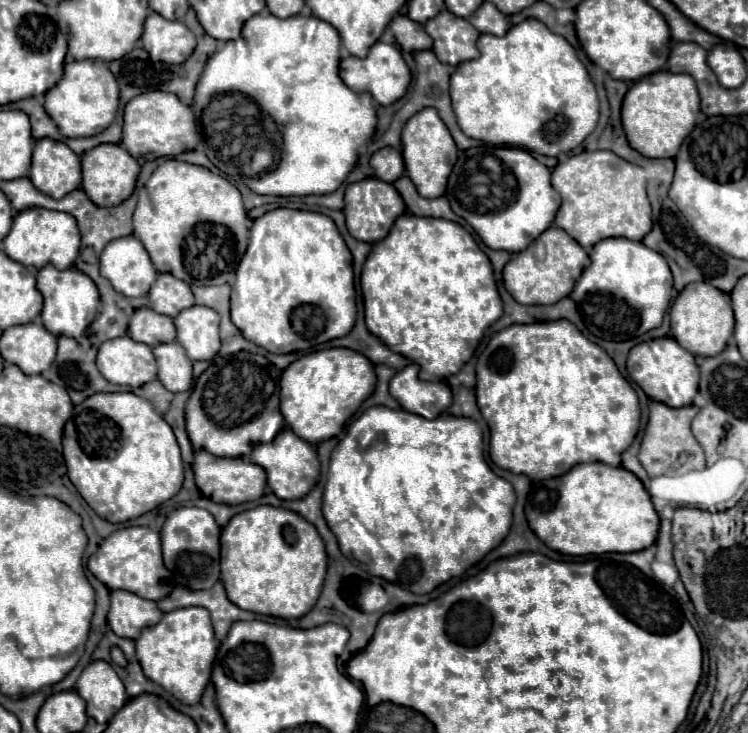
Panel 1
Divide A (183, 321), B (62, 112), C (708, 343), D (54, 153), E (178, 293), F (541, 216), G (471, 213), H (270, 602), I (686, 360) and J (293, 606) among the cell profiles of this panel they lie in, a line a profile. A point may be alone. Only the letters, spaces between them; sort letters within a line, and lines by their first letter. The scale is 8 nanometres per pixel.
A
B
C
D
E
F G
H J
I

